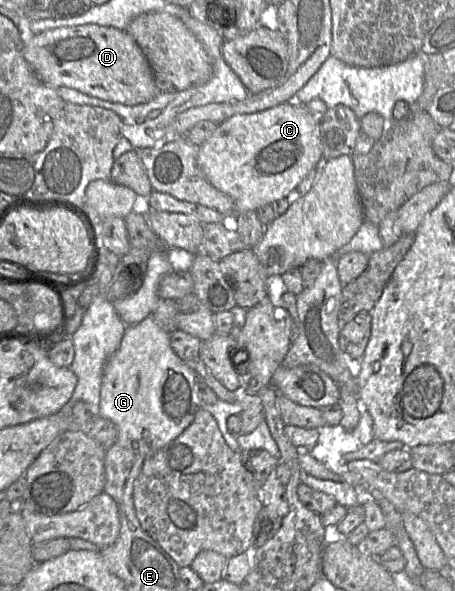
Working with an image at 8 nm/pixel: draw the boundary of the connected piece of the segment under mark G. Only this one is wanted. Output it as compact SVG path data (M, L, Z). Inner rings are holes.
M152 316L146 317L140 323L126 326L121 343L116 352L108 359L104 366L100 389L100 416L111 420L117 427L118 440L130 440L131 445L147 456L163 448L177 438L195 419L196 412L201 407L198 389L198 377L195 372L173 351L170 344L170 334L161 329Z

